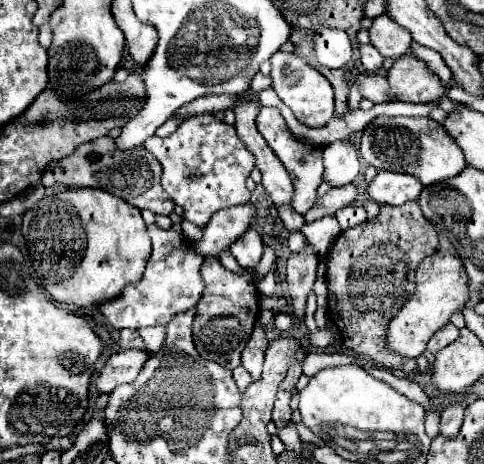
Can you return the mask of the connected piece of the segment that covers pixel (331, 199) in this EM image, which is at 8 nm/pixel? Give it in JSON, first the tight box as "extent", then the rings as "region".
{"extent":[304,183,356,223],"region":[[[352,183],[344,185],[344,187],[332,187],[324,197],[316,199],[312,209],[304,215],[304,219],[310,223],[310,221],[322,219],[326,215],[336,215],[338,209],[350,205],[354,199],[356,199],[356,187]]]}

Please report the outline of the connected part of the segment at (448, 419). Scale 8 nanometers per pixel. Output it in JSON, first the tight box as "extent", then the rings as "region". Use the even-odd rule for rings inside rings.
{"extent":[440,403,464,439],"region":[[[462,403],[448,405],[440,415],[440,433],[448,439],[454,439],[462,427],[462,415],[464,415]]]}

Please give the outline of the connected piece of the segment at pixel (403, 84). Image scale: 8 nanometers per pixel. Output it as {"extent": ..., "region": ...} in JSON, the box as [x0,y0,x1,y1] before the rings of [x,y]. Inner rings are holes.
{"extent":[388,55,444,103],"region":[[[404,55],[394,63],[388,71],[388,83],[388,95],[392,95],[392,101],[432,103],[444,95],[440,79],[428,71],[424,61],[412,55]]]}

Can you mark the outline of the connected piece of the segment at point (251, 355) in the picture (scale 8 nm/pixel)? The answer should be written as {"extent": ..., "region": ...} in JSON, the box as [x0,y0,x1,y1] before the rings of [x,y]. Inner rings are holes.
{"extent":[242,325,268,381],"region":[[[256,325],[246,349],[242,351],[242,367],[252,375],[252,381],[260,379],[262,375],[262,363],[264,363],[264,351],[268,347],[266,333],[260,325]]]}

